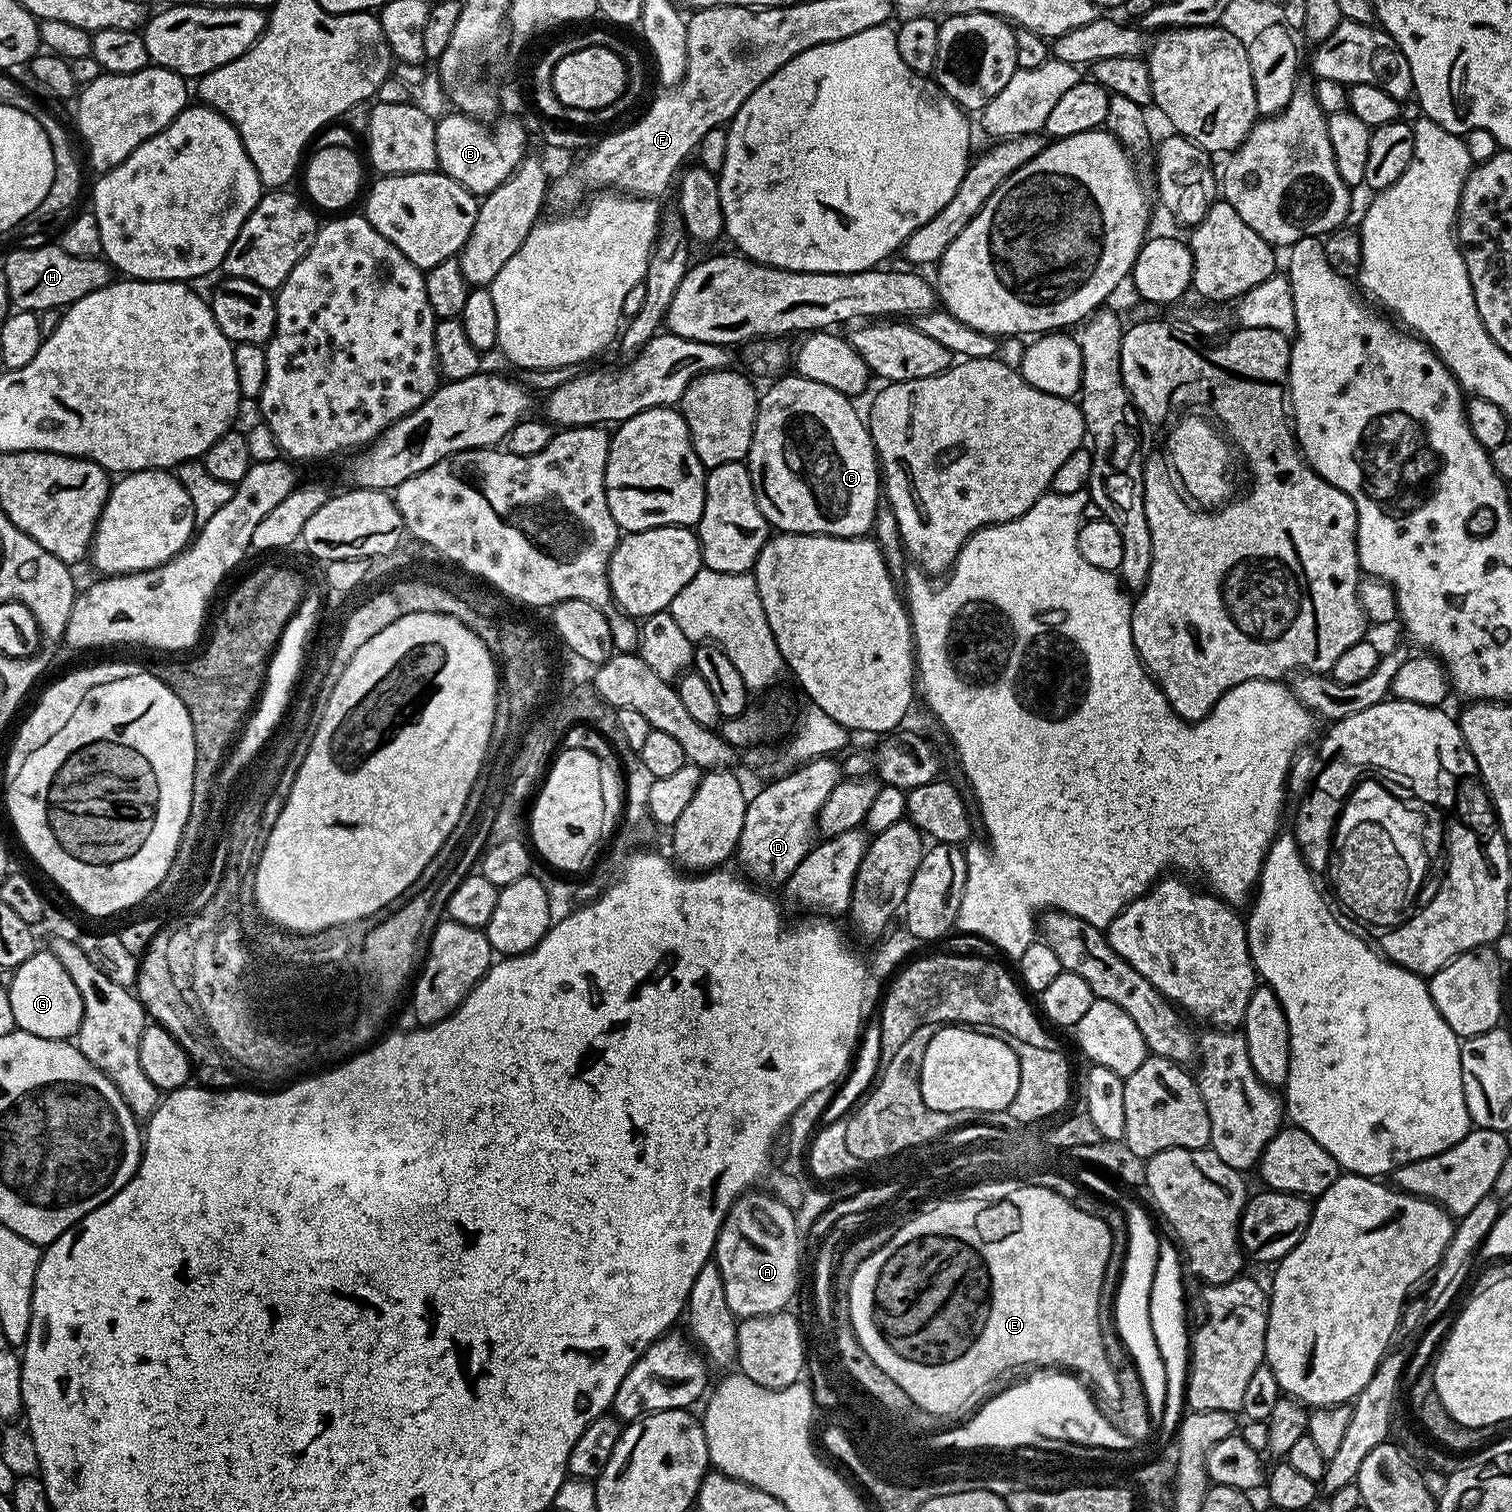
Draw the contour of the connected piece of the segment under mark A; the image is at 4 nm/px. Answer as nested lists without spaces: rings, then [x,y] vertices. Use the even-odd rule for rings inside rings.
[[[752,1190],[735,1200],[716,1239],[714,1262],[722,1274],[722,1286],[726,1290],[726,1306],[740,1320],[752,1316],[765,1316],[771,1312],[783,1312],[789,1307],[792,1295],[800,1284],[800,1241],[796,1231],[796,1213],[783,1204],[774,1194]]]

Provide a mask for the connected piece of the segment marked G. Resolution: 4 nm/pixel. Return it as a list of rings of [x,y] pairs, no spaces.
[[[38,950],[22,966],[11,973],[12,984],[7,985],[10,994],[10,1007],[14,1010],[14,1022],[17,1029],[30,1034],[38,1034],[38,1038],[51,1040],[68,1040],[75,1037],[78,1026],[82,1022],[82,998],[78,994],[78,986],[70,982],[70,974],[66,974],[66,966],[54,958],[51,950]]]

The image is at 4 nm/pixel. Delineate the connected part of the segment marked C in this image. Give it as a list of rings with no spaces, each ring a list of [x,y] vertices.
[[[784,374],[779,377],[768,389],[763,389],[756,405],[756,425],[752,431],[750,450],[746,457],[748,473],[754,486],[754,498],[758,502],[758,510],[767,518],[769,525],[780,532],[797,532],[798,534],[814,534],[815,536],[868,536],[876,523],[876,503],[882,499],[882,472],[878,467],[876,450],[872,446],[872,434],[863,415],[856,413],[851,399],[843,396],[838,390],[830,386],[822,386],[822,382],[814,382],[805,376]]]

